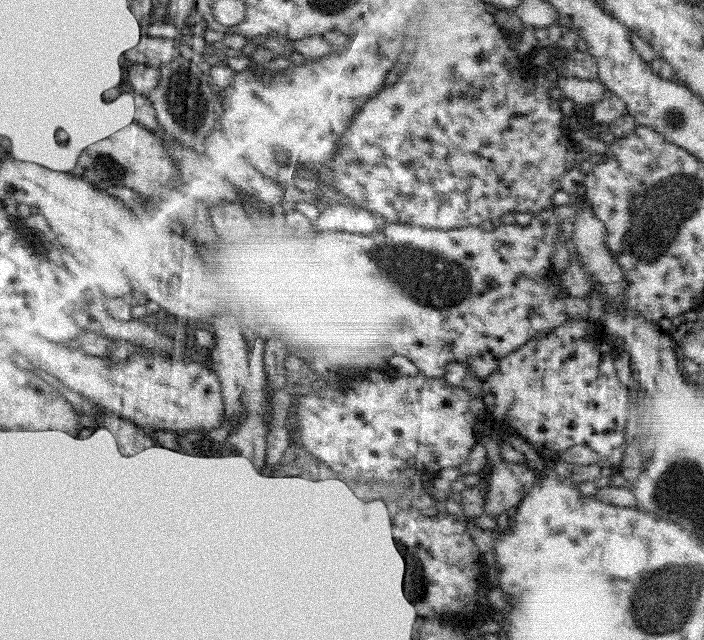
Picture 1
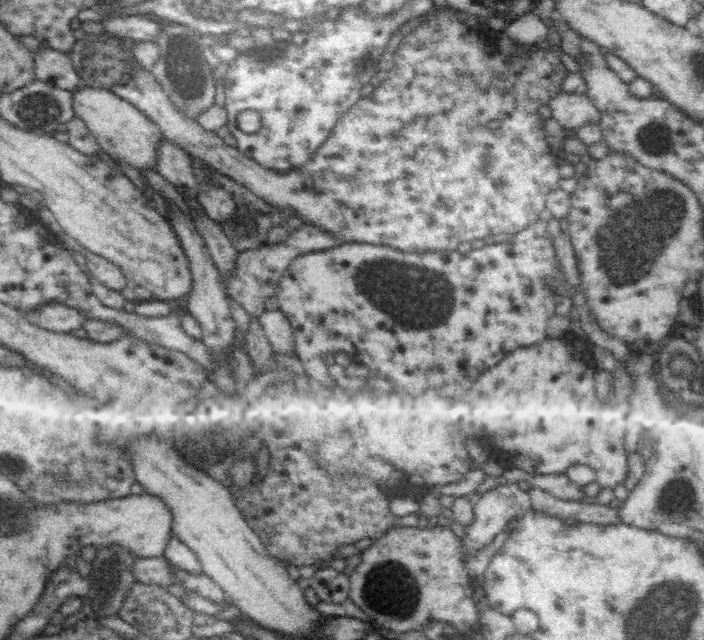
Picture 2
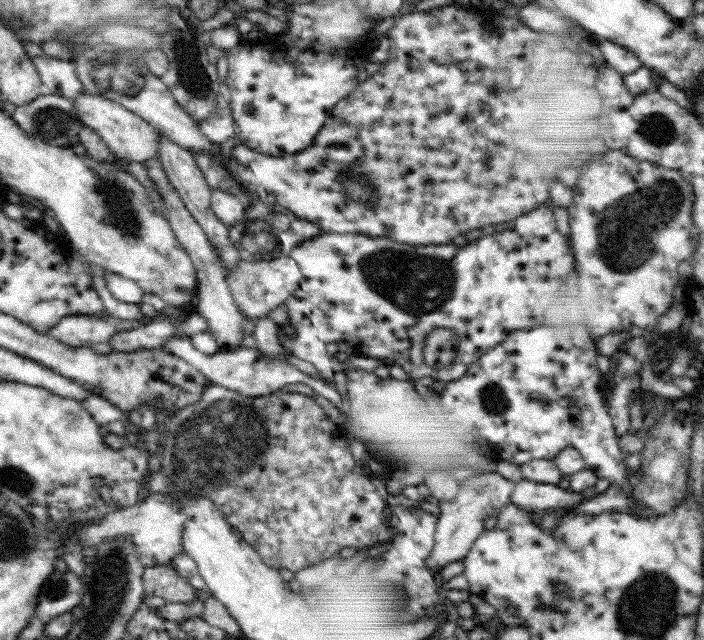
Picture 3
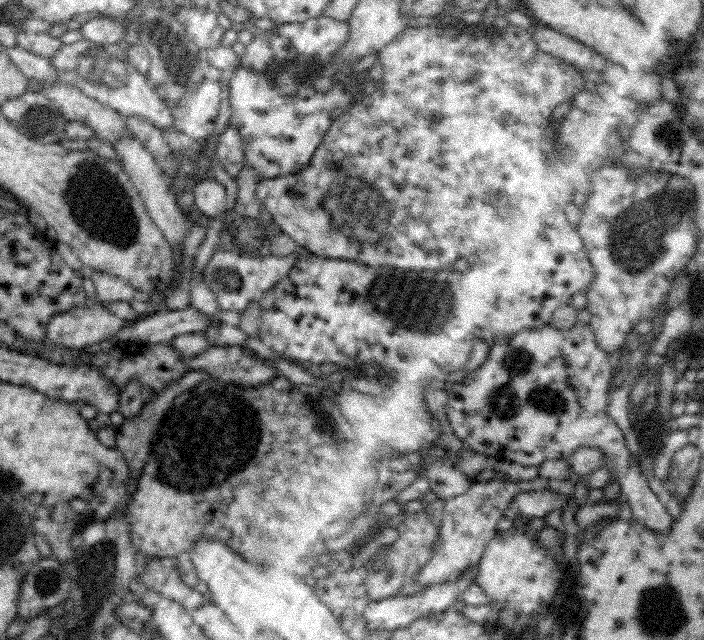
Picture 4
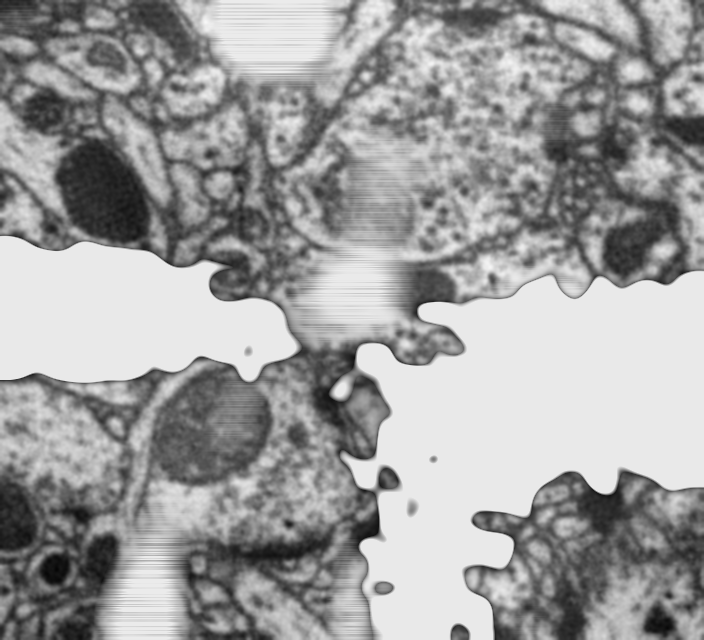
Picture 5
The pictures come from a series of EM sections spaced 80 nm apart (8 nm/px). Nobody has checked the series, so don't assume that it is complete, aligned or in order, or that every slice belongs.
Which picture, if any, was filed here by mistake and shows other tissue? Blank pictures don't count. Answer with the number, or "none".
none

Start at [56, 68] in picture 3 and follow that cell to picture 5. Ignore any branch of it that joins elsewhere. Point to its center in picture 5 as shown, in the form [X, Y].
[12, 44]

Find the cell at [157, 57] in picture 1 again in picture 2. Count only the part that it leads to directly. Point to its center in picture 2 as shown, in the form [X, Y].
[141, 29]

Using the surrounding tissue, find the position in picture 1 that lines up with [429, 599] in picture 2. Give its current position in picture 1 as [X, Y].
[433, 580]

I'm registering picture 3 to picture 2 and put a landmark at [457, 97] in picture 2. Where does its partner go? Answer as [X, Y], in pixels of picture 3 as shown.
[458, 86]

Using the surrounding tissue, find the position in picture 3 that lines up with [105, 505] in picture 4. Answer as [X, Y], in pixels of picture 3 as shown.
[117, 507]

